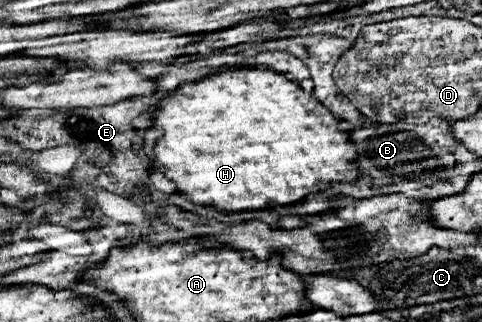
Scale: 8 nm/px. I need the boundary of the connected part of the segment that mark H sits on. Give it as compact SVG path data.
M266 66L240 68L234 72L212 74L200 82L182 84L180 88L170 92L154 112L154 126L144 130L144 148L146 148L146 154L152 160L154 168L158 168L166 178L170 178L172 182L178 184L178 192L182 192L194 204L214 206L222 212L246 212L246 210L264 210L264 208L272 208L272 206L296 204L296 202L302 202L304 198L308 198L310 194L324 192L334 182L356 182L360 176L358 166L352 164L358 158L358 152L354 150L354 144L350 142L350 134L346 134L338 128L338 118L326 106L322 106L312 94L304 92L298 82L288 80L286 76L274 72Z

